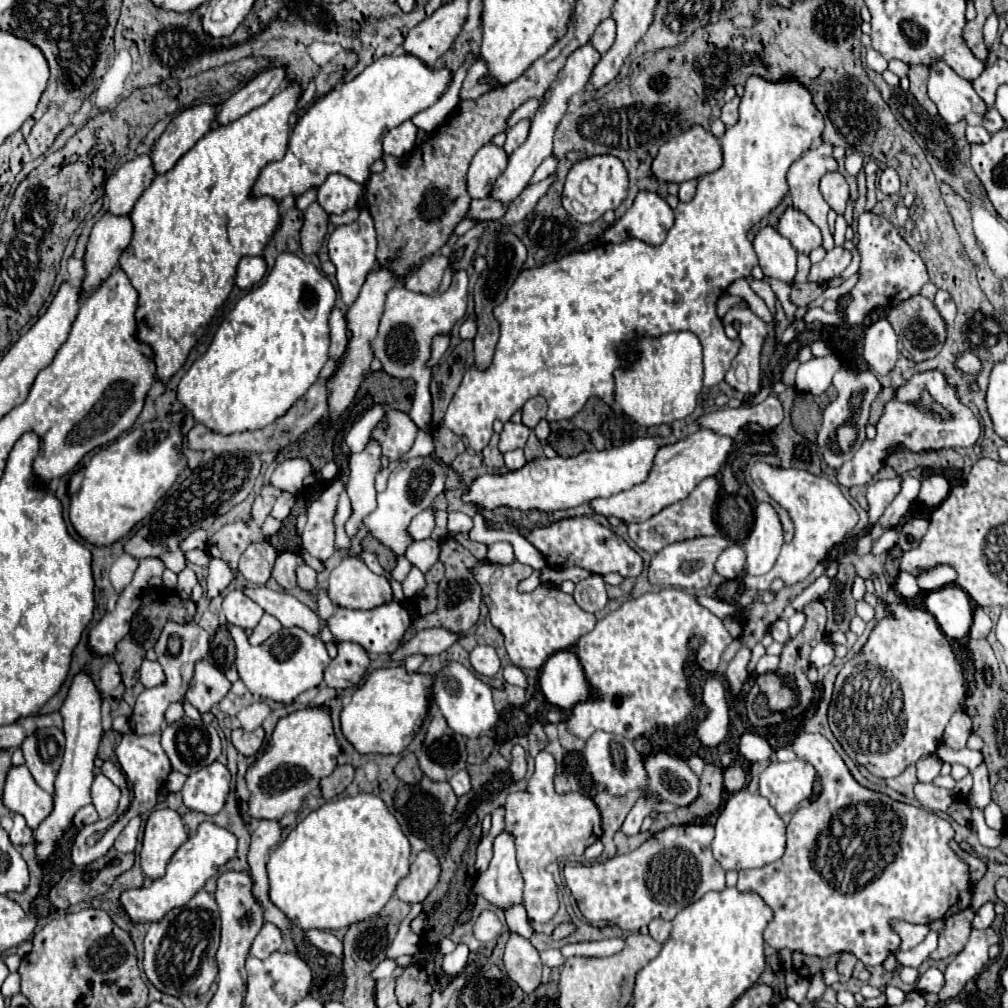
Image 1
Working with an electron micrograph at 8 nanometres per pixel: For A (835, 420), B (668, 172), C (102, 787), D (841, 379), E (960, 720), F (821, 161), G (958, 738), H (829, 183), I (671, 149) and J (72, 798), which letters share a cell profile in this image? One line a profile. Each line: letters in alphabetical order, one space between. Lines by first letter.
A D
B I
C
E G
F
H
J

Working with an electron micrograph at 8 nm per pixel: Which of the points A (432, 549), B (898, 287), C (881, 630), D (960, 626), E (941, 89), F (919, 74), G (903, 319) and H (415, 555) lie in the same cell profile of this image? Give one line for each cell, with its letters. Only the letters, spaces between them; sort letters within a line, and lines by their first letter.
A H
B
C
D
E
F
G

